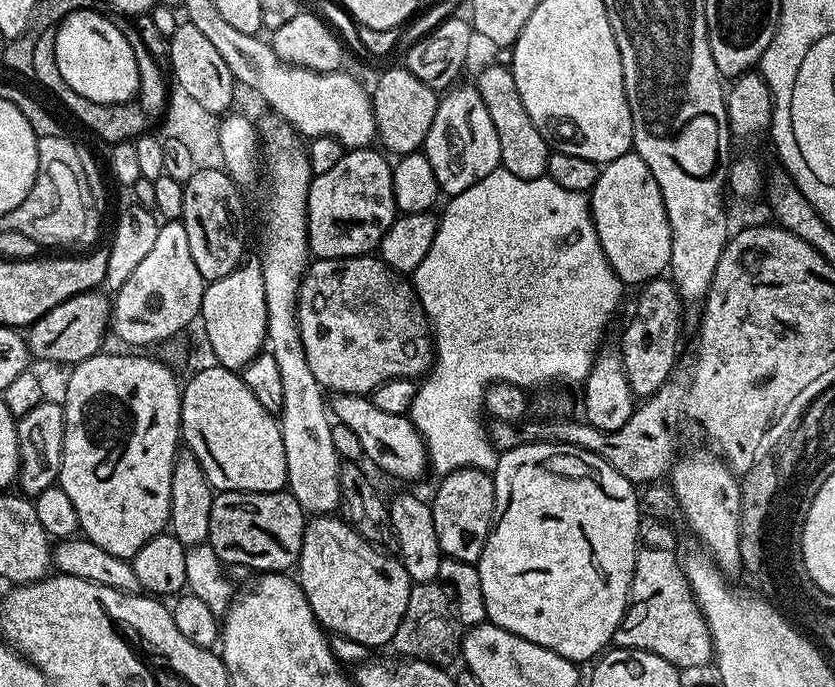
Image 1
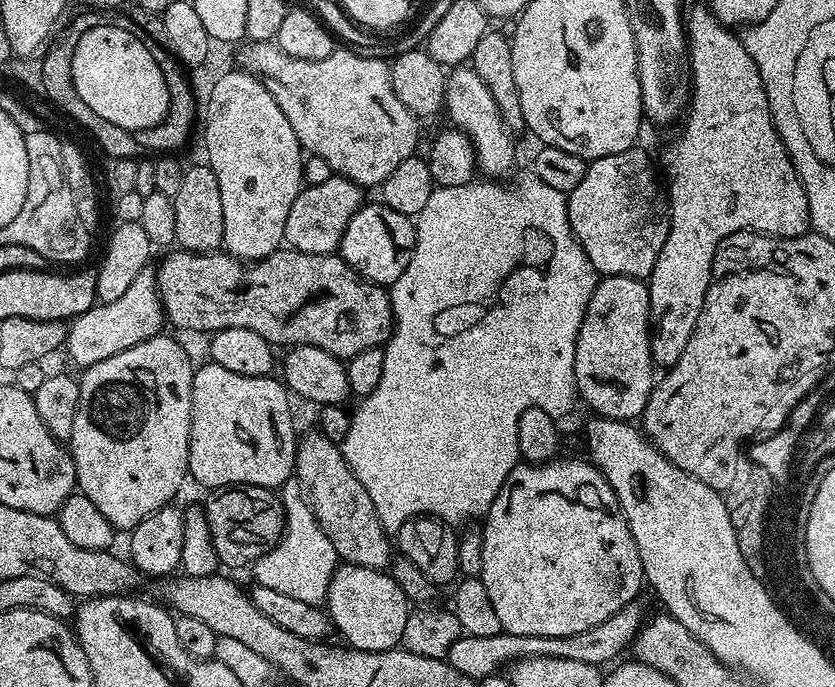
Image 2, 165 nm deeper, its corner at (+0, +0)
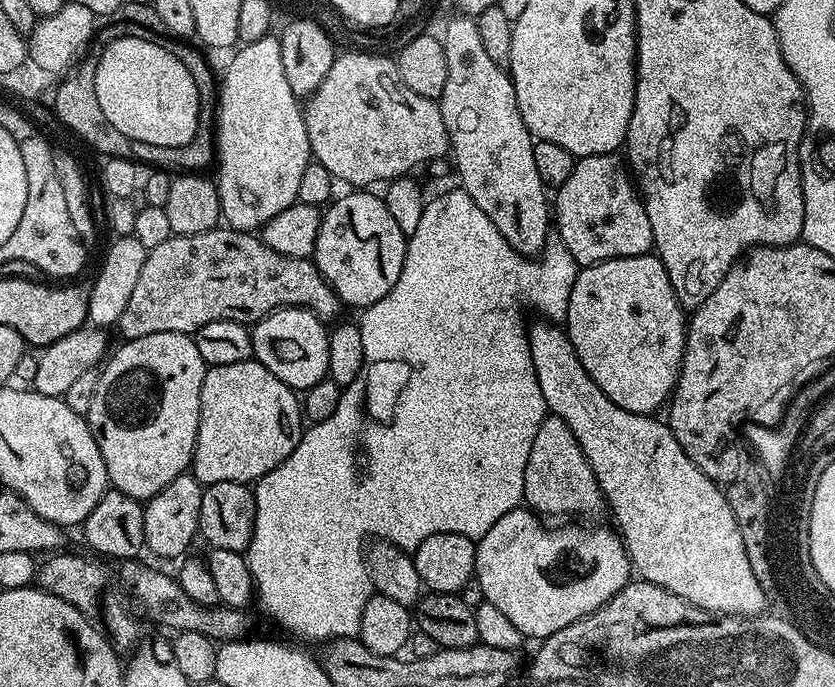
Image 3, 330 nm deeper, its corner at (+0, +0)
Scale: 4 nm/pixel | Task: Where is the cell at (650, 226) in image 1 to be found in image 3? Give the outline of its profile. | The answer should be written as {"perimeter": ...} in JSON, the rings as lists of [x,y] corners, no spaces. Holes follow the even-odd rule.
{"perimeter":[[[619,155],[581,156],[576,161],[570,178],[566,178],[564,185],[554,196],[554,224],[560,227],[559,243],[570,250],[576,259],[577,265],[587,266],[606,262],[610,258],[630,258],[631,256],[646,256],[653,251],[652,231],[650,218],[644,209],[643,199]]]}

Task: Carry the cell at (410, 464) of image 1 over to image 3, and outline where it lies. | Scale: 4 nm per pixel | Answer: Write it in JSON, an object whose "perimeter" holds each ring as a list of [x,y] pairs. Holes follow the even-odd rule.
{"perimeter":[[[277,308],[251,325],[250,331],[254,359],[287,388],[307,390],[326,379],[330,362],[329,329],[309,308]]]}

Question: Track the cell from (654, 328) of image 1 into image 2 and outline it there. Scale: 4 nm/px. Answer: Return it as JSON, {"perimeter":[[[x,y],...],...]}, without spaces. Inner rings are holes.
{"perimeter":[[[707,6],[687,13],[686,40],[690,45],[692,94],[683,117],[684,129],[677,140],[669,142],[664,152],[670,230],[658,254],[658,262],[654,262],[654,270],[646,278],[650,294],[650,354],[653,365],[660,367],[661,364],[664,370],[682,358],[682,350],[686,350],[686,342],[690,342],[690,334],[694,334],[706,290],[712,281],[712,263],[721,240],[745,230],[759,230],[765,236],[803,236],[810,228],[804,183],[772,121],[758,66],[754,66],[754,58],[746,54],[743,39],[732,32],[735,31],[721,24]]]}

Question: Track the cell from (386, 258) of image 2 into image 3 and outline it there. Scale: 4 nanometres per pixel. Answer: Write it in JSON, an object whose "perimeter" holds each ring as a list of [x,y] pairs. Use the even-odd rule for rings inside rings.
{"perimeter":[[[352,190],[349,196],[337,195],[323,209],[316,235],[314,263],[336,291],[341,305],[363,310],[378,302],[398,282],[408,241],[398,230],[383,199],[372,190]]]}

